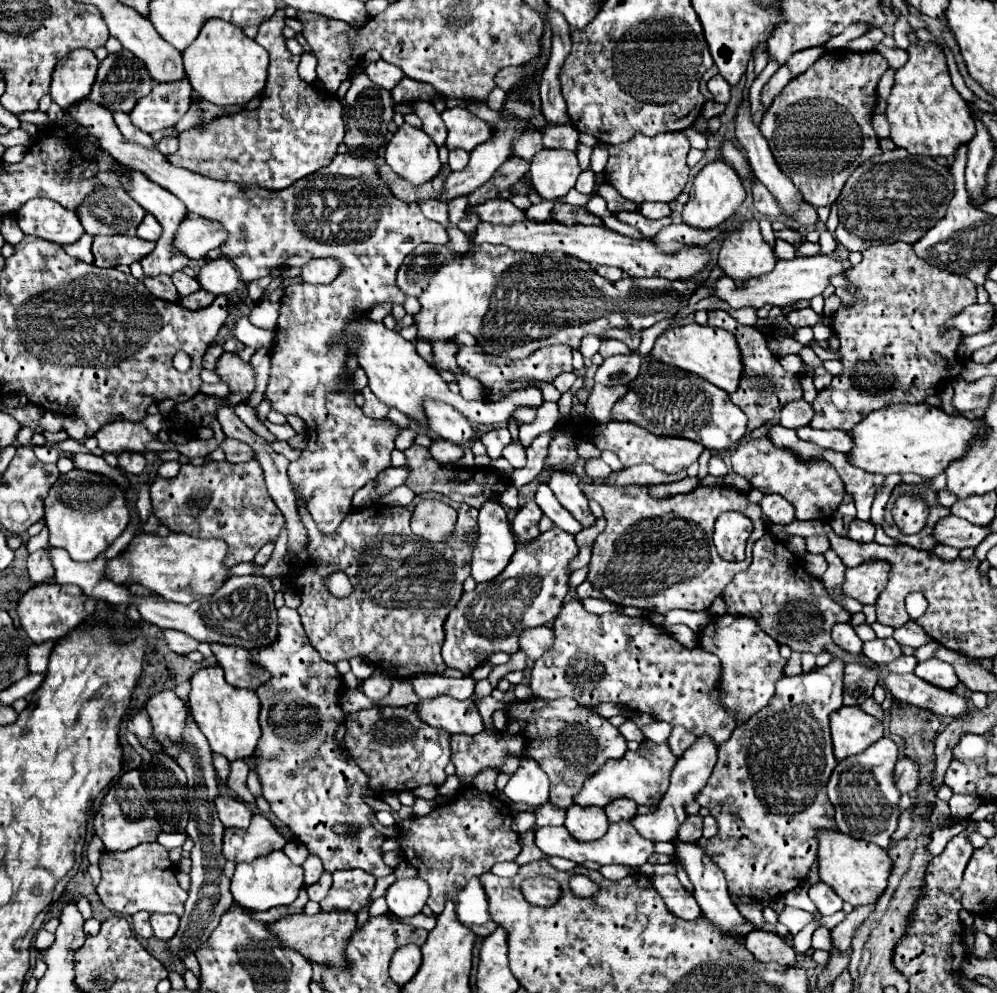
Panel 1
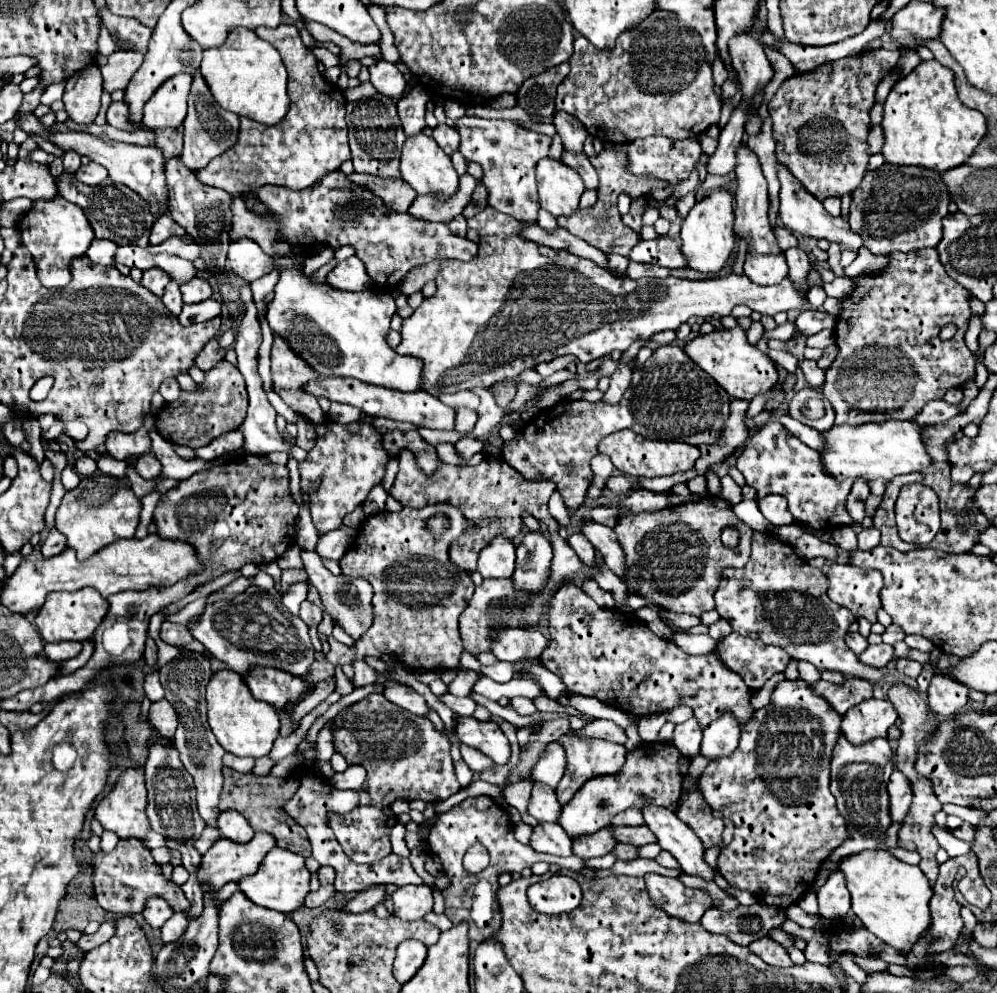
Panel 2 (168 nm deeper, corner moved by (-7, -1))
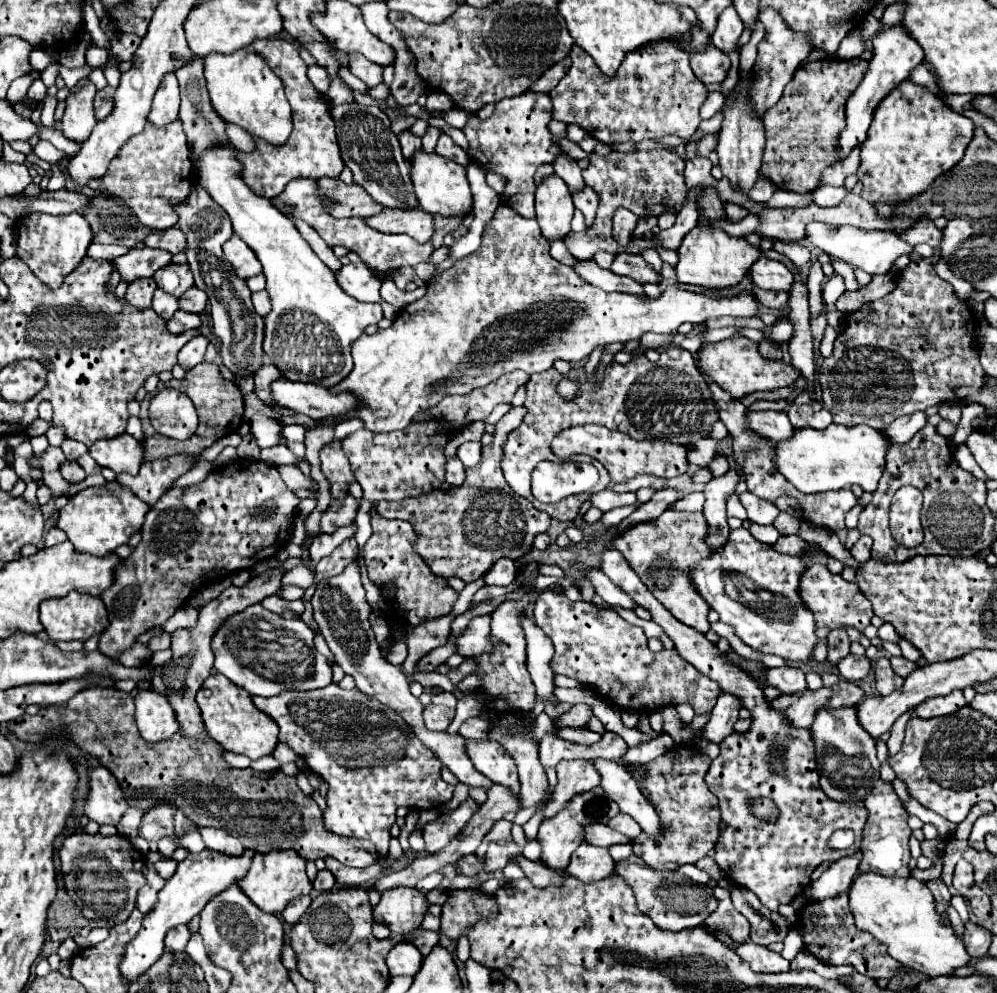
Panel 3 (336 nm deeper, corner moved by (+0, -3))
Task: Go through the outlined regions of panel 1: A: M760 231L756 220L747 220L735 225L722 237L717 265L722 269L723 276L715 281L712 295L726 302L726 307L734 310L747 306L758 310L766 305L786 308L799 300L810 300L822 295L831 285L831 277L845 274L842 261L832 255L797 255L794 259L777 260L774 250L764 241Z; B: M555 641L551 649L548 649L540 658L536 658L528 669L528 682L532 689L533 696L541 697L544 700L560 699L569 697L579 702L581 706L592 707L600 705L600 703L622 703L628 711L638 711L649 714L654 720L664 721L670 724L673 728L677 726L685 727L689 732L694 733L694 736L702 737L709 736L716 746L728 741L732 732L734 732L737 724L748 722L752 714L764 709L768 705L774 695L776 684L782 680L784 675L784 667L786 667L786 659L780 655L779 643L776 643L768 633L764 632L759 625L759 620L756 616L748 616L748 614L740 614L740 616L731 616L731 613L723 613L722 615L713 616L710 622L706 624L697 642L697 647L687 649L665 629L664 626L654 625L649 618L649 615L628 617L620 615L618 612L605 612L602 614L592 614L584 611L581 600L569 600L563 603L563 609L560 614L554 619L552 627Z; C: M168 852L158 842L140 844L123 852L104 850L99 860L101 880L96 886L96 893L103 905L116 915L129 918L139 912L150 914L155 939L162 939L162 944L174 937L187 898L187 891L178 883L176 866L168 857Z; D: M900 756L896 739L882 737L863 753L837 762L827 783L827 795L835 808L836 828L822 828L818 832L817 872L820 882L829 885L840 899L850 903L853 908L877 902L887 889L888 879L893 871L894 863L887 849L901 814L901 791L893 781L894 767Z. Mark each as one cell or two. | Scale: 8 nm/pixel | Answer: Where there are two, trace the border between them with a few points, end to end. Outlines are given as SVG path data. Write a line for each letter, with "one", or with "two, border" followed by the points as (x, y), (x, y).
A: two, border (777, 260), (768, 272), (750, 279), (742, 287), (738, 287), (727, 276), (723, 276)
B: two, border (697, 646), (718, 659), (720, 672), (716, 681), (716, 699), (737, 723)
C: two, border (150, 914), (155, 911), (172, 912), (178, 918)
D: two, border (836, 828), (856, 838), (877, 844), (886, 850)

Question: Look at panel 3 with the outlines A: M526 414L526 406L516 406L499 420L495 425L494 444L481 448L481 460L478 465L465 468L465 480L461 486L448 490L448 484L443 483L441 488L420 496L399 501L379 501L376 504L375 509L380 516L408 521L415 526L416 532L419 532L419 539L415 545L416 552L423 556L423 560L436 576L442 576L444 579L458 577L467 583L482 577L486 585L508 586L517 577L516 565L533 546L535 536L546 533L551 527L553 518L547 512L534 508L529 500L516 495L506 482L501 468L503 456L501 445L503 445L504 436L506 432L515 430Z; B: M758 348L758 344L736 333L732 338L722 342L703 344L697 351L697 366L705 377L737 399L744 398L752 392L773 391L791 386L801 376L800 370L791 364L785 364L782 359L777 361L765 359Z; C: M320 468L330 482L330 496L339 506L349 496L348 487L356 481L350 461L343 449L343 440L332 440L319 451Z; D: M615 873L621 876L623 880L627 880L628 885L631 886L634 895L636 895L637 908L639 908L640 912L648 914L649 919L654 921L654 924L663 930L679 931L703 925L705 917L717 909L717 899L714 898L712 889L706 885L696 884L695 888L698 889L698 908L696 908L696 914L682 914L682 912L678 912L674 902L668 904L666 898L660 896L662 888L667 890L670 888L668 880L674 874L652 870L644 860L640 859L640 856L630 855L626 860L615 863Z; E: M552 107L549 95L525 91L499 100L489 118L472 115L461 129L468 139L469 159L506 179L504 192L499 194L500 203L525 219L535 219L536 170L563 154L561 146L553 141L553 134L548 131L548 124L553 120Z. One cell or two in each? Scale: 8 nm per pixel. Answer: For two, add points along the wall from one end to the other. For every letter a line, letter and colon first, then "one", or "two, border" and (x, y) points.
A: two, border (518, 562), (508, 557), (499, 557), (480, 576)
B: one
C: one
D: one
E: one

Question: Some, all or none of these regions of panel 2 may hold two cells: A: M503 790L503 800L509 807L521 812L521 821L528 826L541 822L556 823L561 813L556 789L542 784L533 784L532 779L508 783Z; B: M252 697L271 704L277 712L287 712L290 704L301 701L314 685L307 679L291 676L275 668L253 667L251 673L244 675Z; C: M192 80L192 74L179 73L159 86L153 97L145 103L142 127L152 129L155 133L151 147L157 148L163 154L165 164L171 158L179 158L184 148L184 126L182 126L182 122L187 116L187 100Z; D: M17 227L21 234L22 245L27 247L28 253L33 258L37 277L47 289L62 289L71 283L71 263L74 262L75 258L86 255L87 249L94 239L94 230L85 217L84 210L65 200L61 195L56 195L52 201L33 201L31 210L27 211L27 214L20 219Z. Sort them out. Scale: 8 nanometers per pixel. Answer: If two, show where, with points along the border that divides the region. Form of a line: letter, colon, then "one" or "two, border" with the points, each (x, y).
A: two, border (533, 784), (530, 787), (527, 812), (538, 822)
B: one
C: two, border (181, 125), (166, 127), (152, 129)
D: one

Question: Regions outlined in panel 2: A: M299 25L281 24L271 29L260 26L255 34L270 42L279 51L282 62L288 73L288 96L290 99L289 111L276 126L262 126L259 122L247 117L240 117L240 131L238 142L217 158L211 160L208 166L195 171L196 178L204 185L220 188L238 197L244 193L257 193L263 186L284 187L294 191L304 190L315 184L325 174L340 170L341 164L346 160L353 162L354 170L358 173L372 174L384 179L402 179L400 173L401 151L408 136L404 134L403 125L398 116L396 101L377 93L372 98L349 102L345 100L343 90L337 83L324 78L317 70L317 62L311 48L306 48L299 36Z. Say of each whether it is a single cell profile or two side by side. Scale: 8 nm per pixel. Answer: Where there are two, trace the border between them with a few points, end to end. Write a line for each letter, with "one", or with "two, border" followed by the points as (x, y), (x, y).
A: two, border (348, 101), (345, 104), (345, 120), (350, 158)

